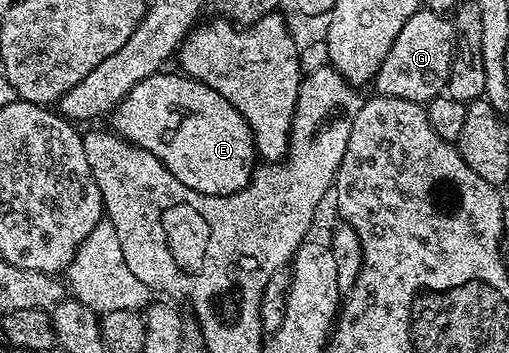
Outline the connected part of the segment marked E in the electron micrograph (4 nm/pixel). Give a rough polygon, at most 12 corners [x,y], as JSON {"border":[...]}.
{"border":[[180,73],[142,80],[120,138],[182,185],[233,195],[258,150],[244,115]]}

